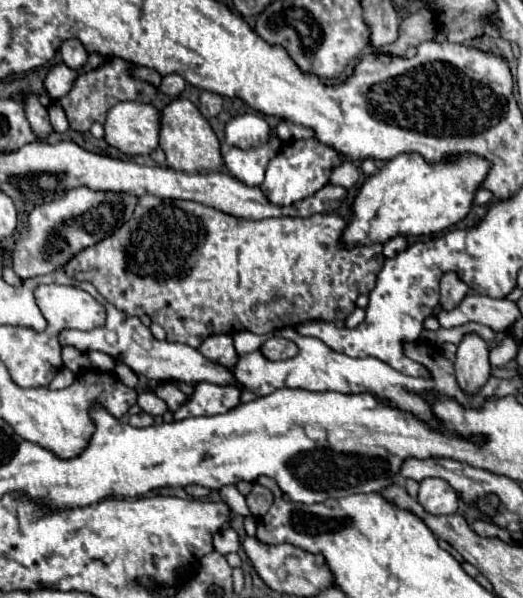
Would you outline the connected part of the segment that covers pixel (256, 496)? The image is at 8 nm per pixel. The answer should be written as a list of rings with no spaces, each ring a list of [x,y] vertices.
[[[254,483],[254,487],[252,487],[250,495],[246,497],[246,503],[248,503],[250,513],[252,513],[252,515],[256,515],[256,517],[260,519],[260,517],[262,517],[262,515],[266,515],[266,511],[270,509],[272,493],[270,493],[270,489],[266,489],[266,487],[262,487],[262,485]]]

